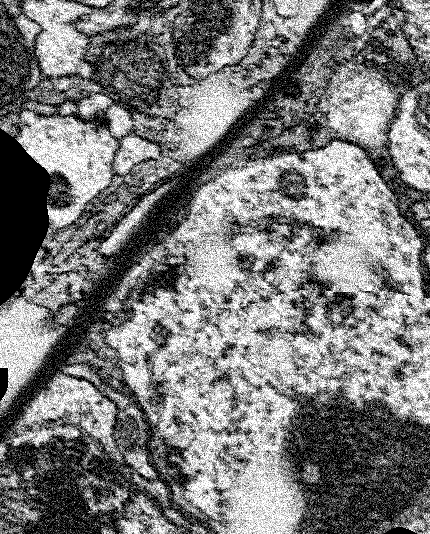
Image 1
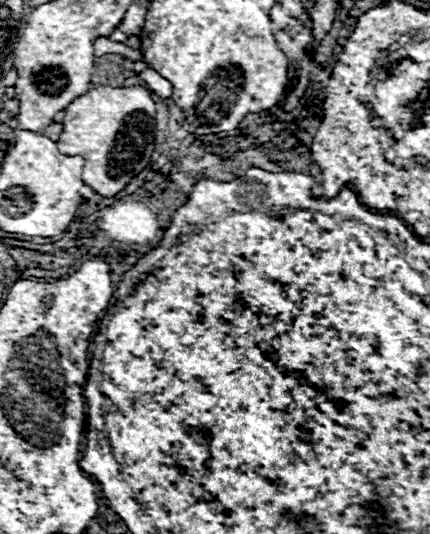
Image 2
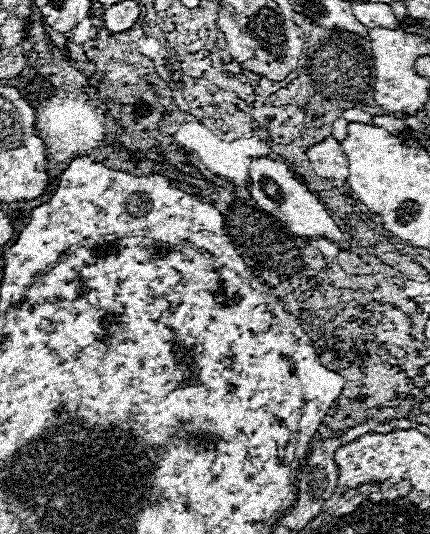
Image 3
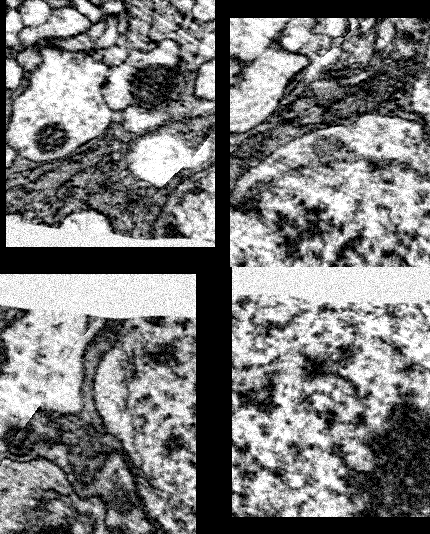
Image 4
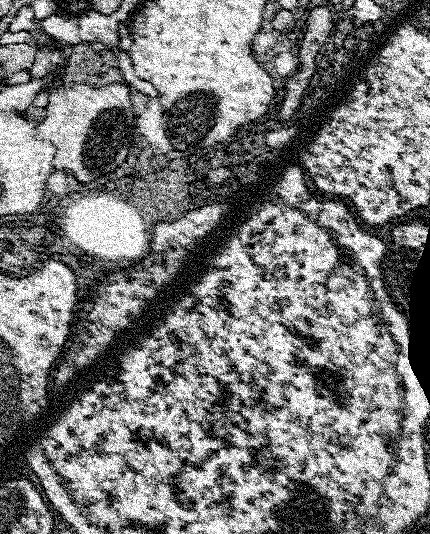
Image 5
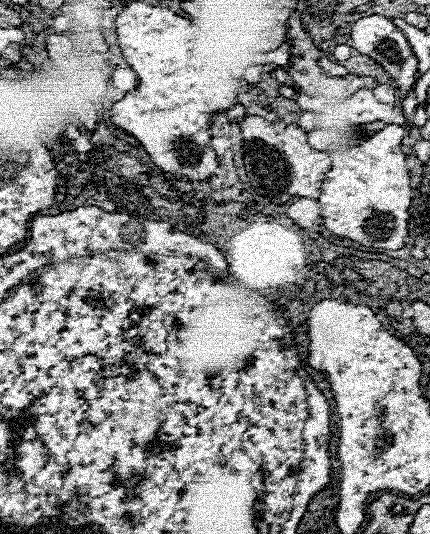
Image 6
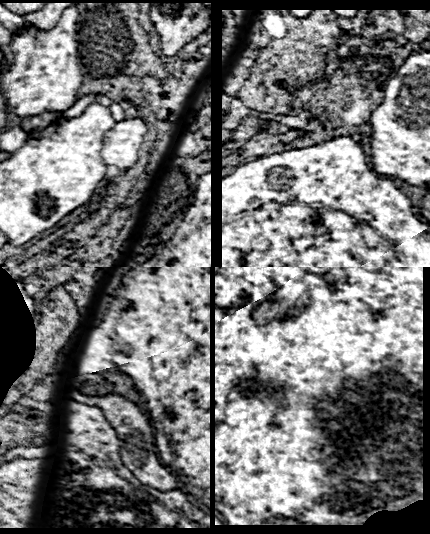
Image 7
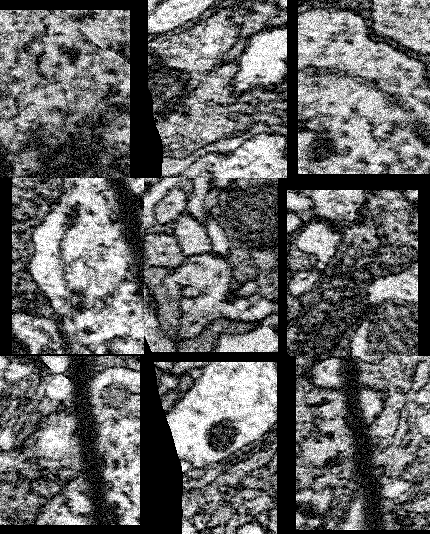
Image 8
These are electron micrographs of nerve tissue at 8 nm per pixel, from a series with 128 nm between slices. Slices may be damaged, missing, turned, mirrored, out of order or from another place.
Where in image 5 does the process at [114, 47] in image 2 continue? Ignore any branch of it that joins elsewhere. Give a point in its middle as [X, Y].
[63, 28]

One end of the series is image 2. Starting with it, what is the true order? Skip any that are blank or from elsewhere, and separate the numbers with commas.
2, 5, 6, 4, 8, 7, 3, 1

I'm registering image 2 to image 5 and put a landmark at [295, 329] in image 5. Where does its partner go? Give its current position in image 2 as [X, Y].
[366, 344]

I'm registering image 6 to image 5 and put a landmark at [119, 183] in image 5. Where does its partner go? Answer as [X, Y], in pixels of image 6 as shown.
[255, 209]

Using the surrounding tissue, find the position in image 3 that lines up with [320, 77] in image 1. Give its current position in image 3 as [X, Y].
[111, 101]

